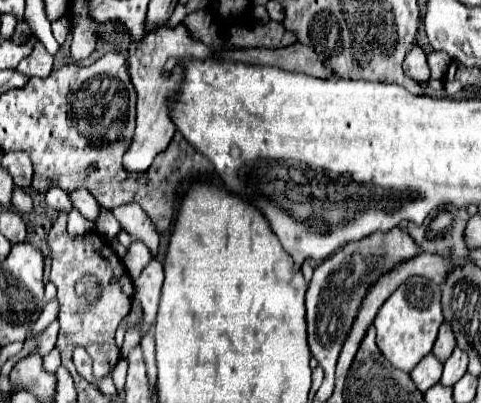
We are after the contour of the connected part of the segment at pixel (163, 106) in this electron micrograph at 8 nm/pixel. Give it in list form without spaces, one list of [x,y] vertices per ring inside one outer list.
[[[183,22],[177,24],[175,28],[161,26],[159,32],[155,30],[155,32],[145,34],[145,38],[129,50],[129,74],[131,74],[131,82],[133,82],[135,90],[137,90],[137,128],[135,128],[131,148],[127,150],[127,154],[123,158],[123,166],[129,172],[147,172],[153,158],[169,146],[169,142],[177,130],[177,126],[173,124],[173,120],[169,116],[169,104],[173,102],[171,96],[175,96],[177,88],[183,84],[185,68],[179,64],[169,74],[163,74],[165,62],[169,58],[205,60],[209,56],[211,56],[211,50],[203,42],[195,40]]]

